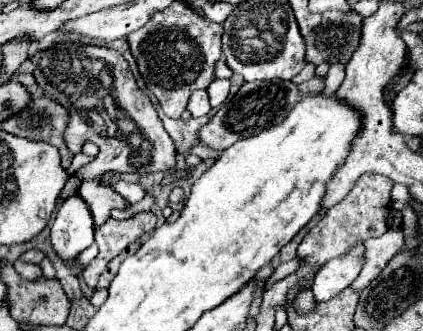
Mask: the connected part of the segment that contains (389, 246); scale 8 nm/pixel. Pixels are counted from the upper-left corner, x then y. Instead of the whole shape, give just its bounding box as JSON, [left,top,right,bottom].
[352,228,404,290]

